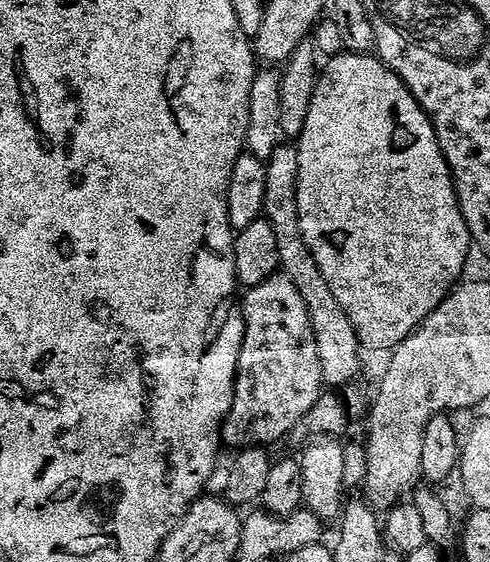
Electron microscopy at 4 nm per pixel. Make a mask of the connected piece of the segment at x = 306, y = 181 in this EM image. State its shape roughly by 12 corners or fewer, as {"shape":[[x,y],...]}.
{"shape":[[376,55],[321,66],[300,232],[365,348],[470,249],[450,168]]}

